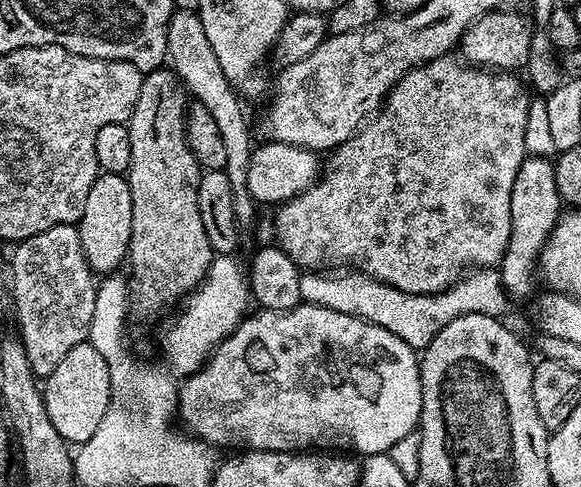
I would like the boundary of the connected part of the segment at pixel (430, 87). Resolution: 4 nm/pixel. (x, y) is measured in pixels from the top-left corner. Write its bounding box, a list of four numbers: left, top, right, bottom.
[274,54,531,296]

